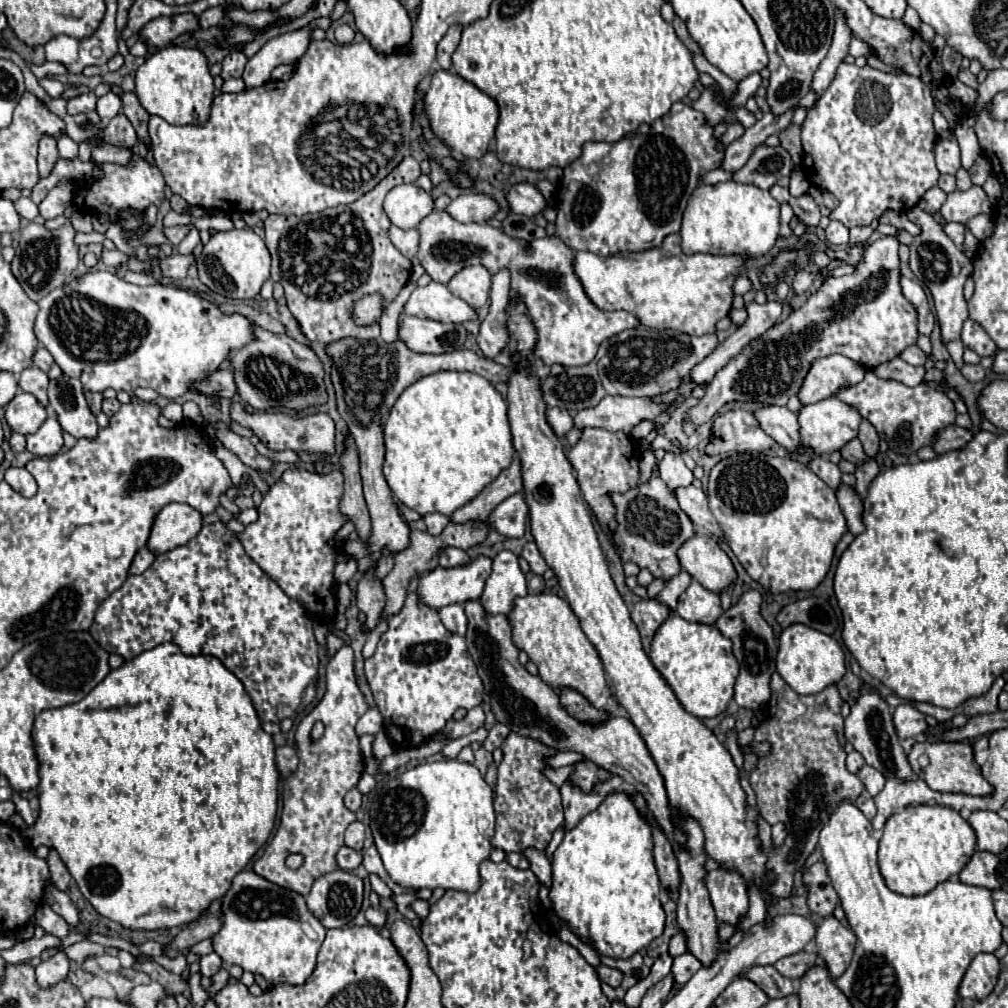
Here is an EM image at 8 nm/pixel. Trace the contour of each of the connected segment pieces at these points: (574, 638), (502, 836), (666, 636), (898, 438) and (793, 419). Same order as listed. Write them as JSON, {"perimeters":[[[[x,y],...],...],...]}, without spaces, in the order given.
{"perimeters":[[[[550,593],[540,595],[526,595],[518,597],[514,601],[514,609],[508,615],[512,621],[512,633],[514,633],[514,645],[518,649],[524,649],[530,657],[530,661],[536,663],[538,675],[546,685],[560,691],[564,687],[578,691],[584,695],[584,699],[594,705],[596,709],[602,709],[606,713],[616,713],[618,703],[614,701],[602,661],[594,649],[594,645],[588,641],[588,637],[580,629],[578,617],[572,613],[570,605]]],[[[510,733],[506,737],[506,741],[502,743],[502,751],[504,759],[498,765],[498,785],[494,797],[496,827],[490,843],[496,849],[504,849],[506,853],[522,853],[526,847],[546,849],[552,839],[552,833],[564,821],[560,789],[542,775],[542,769],[546,767],[542,763],[542,757],[556,751],[546,749],[542,743],[530,741],[528,737],[518,737],[516,733]]],[[[674,613],[656,629],[648,657],[688,713],[708,719],[720,715],[728,707],[738,677],[738,661],[732,655],[730,639],[726,639],[716,625],[690,623]]],[[[866,371],[864,379],[850,387],[840,387],[836,397],[854,407],[862,419],[870,421],[878,435],[888,443],[888,447],[904,457],[916,455],[916,451],[924,445],[934,445],[934,437],[940,429],[952,425],[956,421],[954,403],[946,393],[940,393],[928,385],[906,387],[892,379],[880,379],[872,371]]],[[[766,405],[762,409],[756,409],[754,419],[760,423],[760,427],[782,447],[788,451],[796,453],[808,453],[814,457],[810,451],[802,451],[798,445],[798,417],[792,413],[788,407],[778,407],[778,405]]]]}

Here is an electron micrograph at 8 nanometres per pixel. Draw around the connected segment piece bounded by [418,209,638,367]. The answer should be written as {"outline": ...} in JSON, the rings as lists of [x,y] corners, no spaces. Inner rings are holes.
{"outline":[[[436,209],[420,221],[418,231],[418,259],[426,273],[430,273],[430,277],[438,283],[446,285],[466,265],[484,265],[490,275],[496,275],[502,269],[510,271],[510,299],[520,301],[526,307],[526,315],[536,329],[532,355],[542,359],[546,365],[586,365],[594,359],[598,345],[604,339],[638,325],[638,319],[632,313],[602,311],[588,299],[574,273],[576,253],[556,235],[534,241],[514,239],[488,223],[460,223],[446,211]]]}

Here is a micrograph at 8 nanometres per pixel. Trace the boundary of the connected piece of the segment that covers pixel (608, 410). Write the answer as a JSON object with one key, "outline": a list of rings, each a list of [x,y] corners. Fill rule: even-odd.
{"outline":[[[604,397],[598,405],[580,409],[574,417],[574,427],[580,431],[588,427],[604,427],[608,431],[624,431],[628,435],[642,419],[652,419],[658,425],[664,425],[670,417],[666,407],[666,403],[658,405],[648,397]]]}

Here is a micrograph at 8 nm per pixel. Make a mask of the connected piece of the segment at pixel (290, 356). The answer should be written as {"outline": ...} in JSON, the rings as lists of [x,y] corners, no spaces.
{"outline":[[[262,327],[254,329],[256,339],[230,353],[238,395],[254,411],[304,411],[308,407],[322,407],[328,401],[324,385],[324,365],[316,353],[288,335],[274,335]]]}

